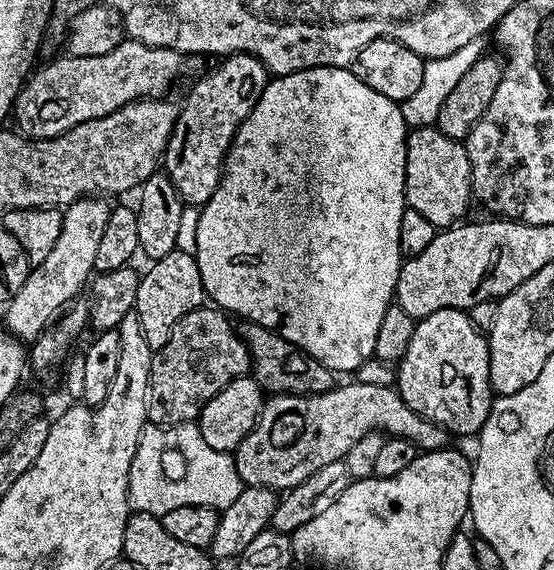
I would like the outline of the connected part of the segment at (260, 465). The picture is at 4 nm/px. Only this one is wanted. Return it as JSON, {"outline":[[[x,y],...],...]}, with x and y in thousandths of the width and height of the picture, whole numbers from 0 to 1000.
{"outline":[[[644,670],[616,674],[561,695],[495,691],[475,707],[462,747],[419,795],[439,851],[527,858],[549,846],[556,832],[570,832],[581,818],[616,809],[628,789],[666,758],[735,772],[762,793],[807,784],[807,758],[787,747],[787,740],[738,716],[717,679],[704,674],[657,677]]]}

